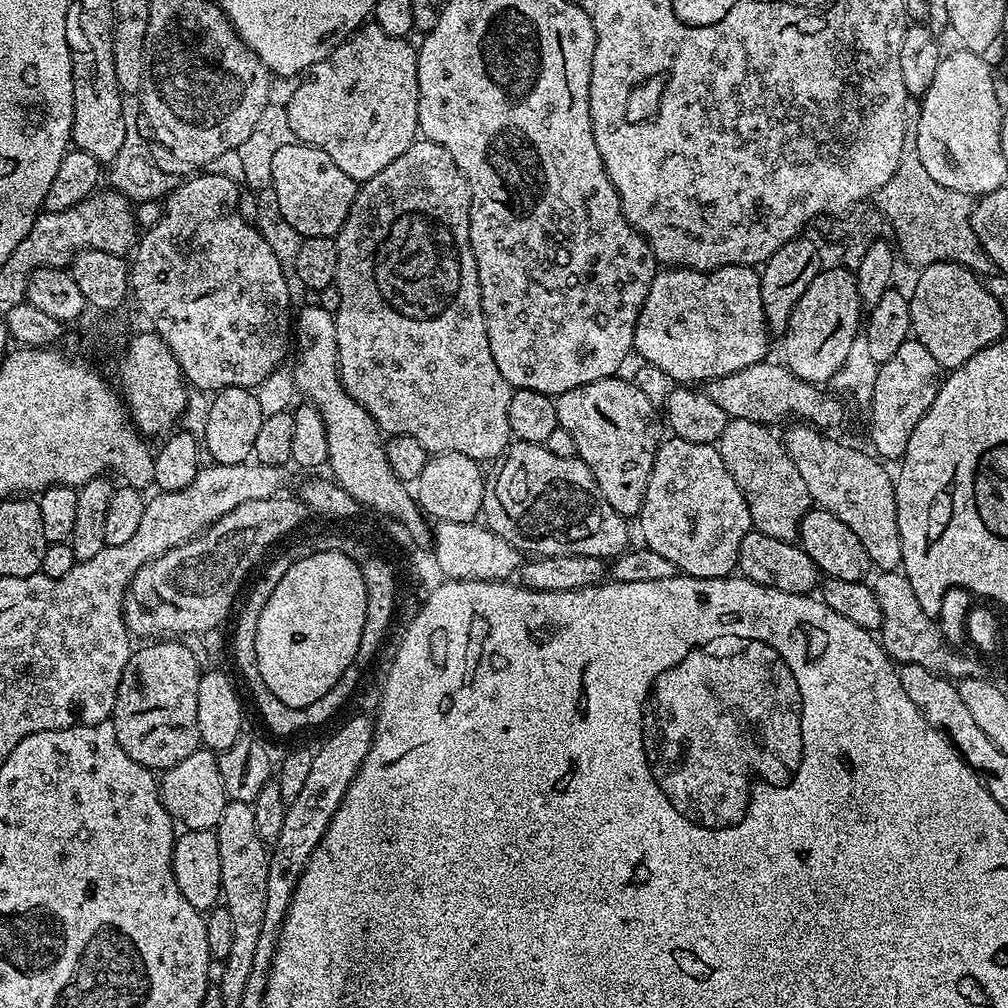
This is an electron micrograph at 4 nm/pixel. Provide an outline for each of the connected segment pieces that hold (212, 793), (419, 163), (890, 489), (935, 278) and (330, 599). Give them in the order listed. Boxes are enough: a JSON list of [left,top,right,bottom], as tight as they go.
[[158,746,228,830],[334,138,514,462],[782,422,902,572],[910,260,1006,370],[256,550,366,708]]

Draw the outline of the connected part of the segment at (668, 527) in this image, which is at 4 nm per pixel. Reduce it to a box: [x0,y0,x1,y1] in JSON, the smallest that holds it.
[638,436,753,580]

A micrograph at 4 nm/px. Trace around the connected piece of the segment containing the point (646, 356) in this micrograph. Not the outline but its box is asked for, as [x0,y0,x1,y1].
[634,264,770,386]

